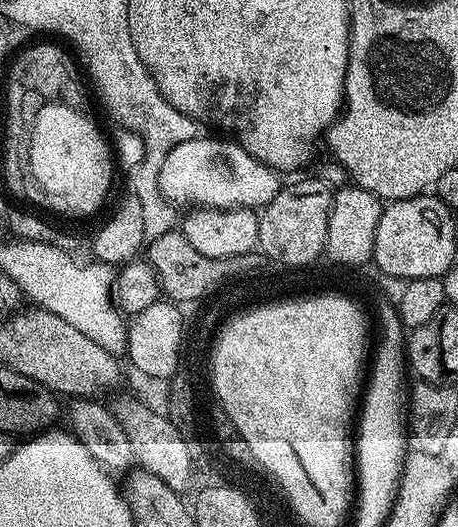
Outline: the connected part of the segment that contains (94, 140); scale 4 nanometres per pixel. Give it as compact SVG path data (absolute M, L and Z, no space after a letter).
M47 101L33 115L28 137L34 149L34 174L41 179L41 185L58 194L80 216L87 216L105 204L114 182L116 159L107 135L105 138L101 128L82 112L79 107L64 102Z

